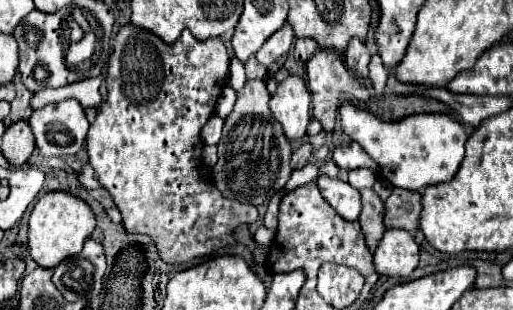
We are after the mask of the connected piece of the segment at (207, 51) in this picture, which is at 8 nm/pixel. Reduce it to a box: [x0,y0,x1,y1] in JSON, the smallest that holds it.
[87,24,257,264]

